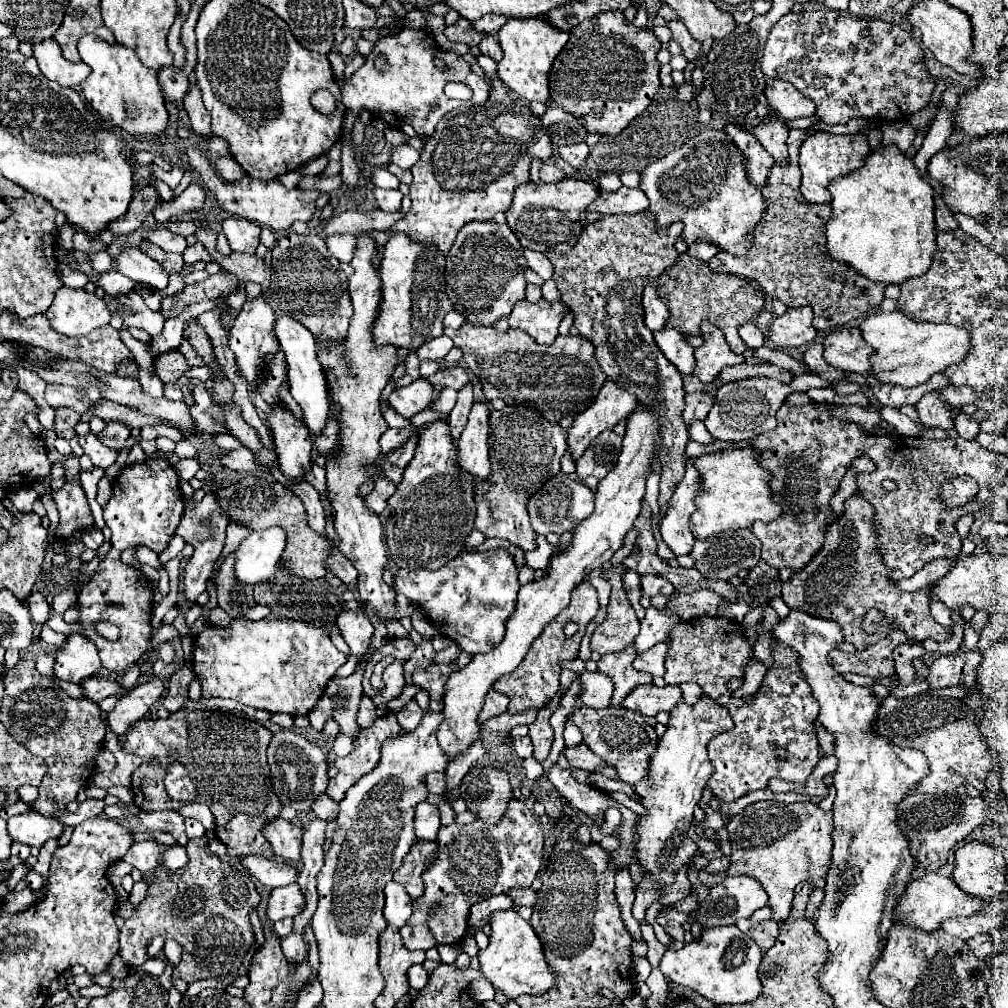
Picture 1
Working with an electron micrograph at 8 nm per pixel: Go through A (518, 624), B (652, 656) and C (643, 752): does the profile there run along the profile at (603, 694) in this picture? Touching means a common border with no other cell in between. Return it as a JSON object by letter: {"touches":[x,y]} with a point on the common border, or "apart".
{"A":"apart","B":"apart","C":{"touches":[593,707]}}

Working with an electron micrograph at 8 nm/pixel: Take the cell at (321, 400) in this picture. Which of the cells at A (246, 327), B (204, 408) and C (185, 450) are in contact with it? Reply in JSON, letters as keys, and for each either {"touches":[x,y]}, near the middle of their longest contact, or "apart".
{"A":{"touches":[274,334]},"B":"apart","C":"apart"}

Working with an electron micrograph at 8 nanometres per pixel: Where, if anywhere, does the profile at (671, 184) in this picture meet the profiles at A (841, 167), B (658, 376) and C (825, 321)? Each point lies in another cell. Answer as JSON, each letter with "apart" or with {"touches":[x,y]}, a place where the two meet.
{"A":"apart","B":{"touches":[667,225]},"C":{"touches":[752,230]}}

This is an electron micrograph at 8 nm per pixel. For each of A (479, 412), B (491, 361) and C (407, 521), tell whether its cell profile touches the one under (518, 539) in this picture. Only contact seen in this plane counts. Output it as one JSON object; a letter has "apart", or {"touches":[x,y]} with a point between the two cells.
{"A":{"touches":[488,450]},"B":{"touches":[534,411]},"C":{"touches":[475,504]}}

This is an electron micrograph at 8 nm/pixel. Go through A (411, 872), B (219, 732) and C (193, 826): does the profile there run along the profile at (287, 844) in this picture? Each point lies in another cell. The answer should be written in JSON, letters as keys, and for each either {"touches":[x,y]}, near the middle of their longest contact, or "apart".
{"A":"apart","B":{"touches":[265,835]},"C":"apart"}

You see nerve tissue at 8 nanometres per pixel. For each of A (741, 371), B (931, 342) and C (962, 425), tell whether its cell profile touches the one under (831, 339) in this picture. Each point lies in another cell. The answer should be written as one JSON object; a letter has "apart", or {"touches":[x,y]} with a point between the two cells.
{"A":"apart","B":{"touches":[867,344]},"C":"apart"}

